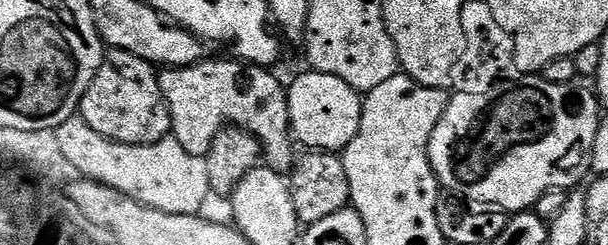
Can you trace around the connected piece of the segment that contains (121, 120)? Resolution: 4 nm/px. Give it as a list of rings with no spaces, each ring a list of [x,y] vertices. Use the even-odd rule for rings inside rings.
[[[108,50],[89,89],[79,102],[78,115],[93,133],[101,133],[114,143],[140,147],[153,145],[171,135],[171,114],[161,93],[159,71],[128,51]]]

